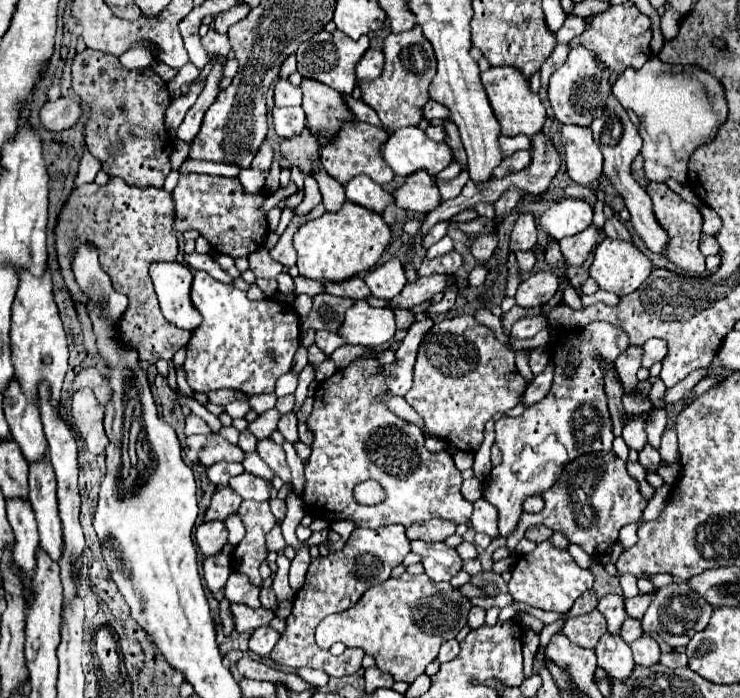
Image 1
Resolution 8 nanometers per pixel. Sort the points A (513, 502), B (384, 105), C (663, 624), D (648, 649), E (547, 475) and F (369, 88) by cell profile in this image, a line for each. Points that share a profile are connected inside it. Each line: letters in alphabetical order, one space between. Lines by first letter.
A E
B F
C
D

